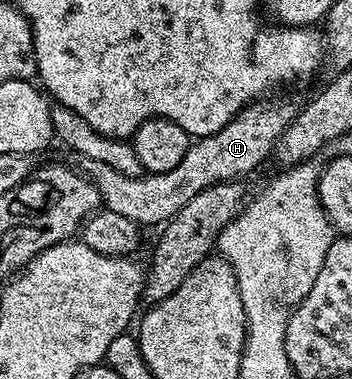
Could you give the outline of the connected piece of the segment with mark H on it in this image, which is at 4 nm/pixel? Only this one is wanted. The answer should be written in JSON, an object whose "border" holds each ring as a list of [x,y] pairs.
{"border":[[[272,98],[247,104],[233,120],[222,126],[222,130],[189,143],[186,158],[182,158],[174,170],[166,170],[166,174],[150,172],[140,177],[127,177],[103,162],[79,155],[75,157],[75,167],[98,190],[100,203],[107,211],[122,214],[122,218],[130,218],[130,222],[141,226],[163,226],[190,202],[190,198],[202,194],[202,190],[215,184],[239,181],[244,178],[240,176],[250,175],[267,156],[273,155],[280,136],[296,117],[298,108],[288,100],[268,99]]]}

